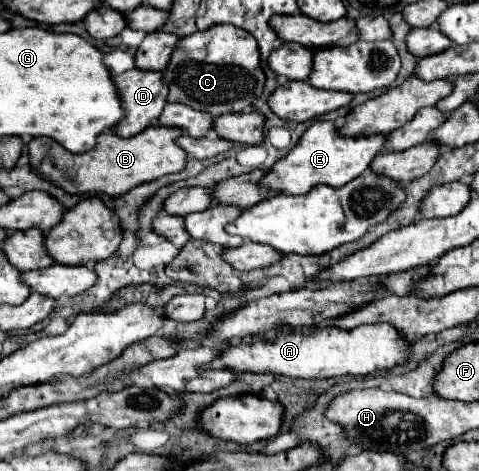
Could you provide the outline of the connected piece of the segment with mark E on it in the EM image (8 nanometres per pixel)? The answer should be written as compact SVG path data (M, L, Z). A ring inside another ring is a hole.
M316 121L310 125L296 147L278 159L268 173L260 179L260 185L272 193L288 193L288 195L302 195L308 193L316 185L330 185L340 187L350 183L352 179L360 177L366 169L370 169L372 159L382 153L384 135L362 135L362 137L340 137L338 127L332 121Z

